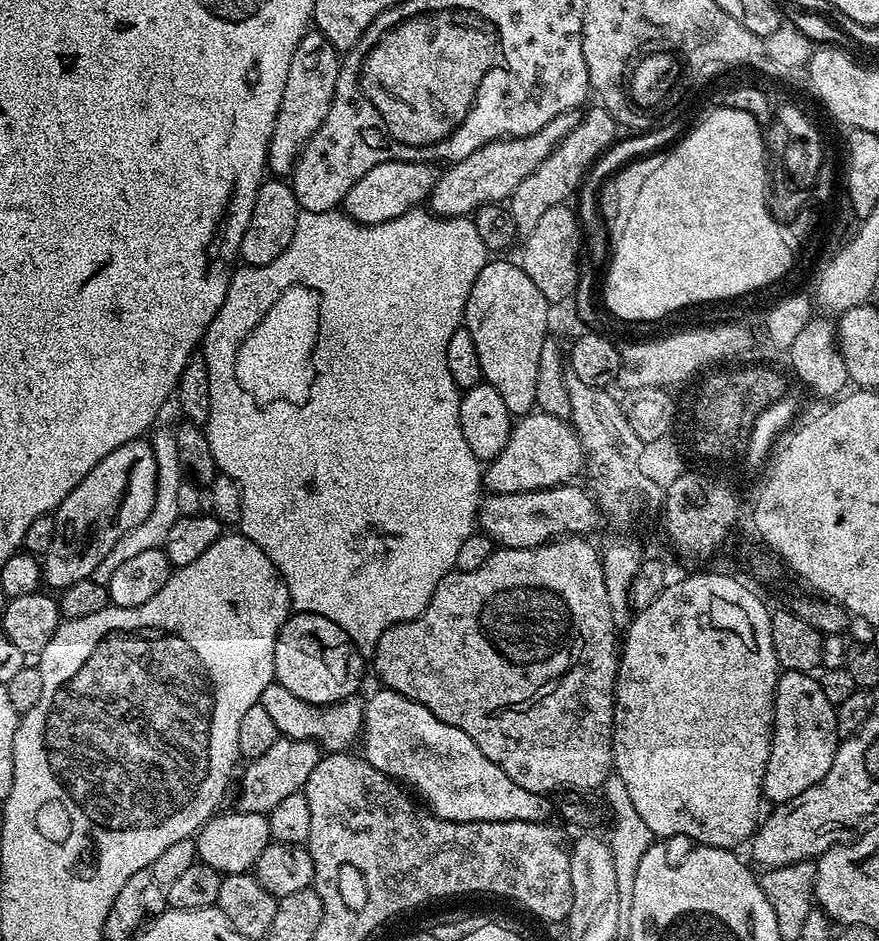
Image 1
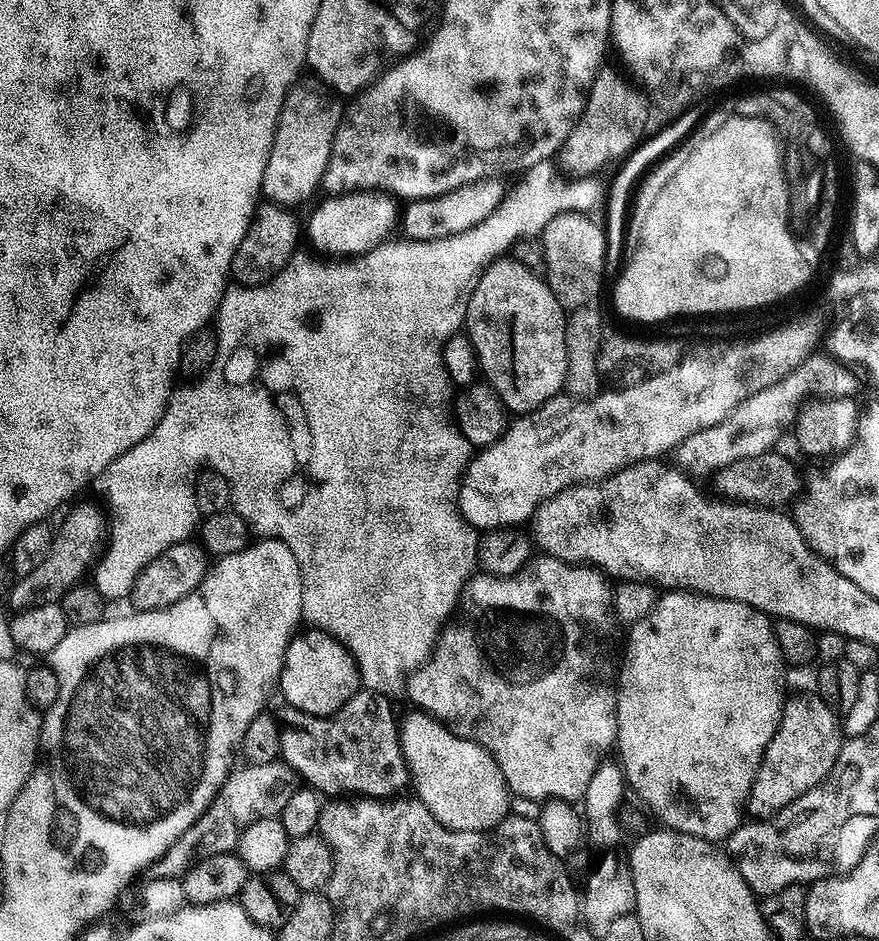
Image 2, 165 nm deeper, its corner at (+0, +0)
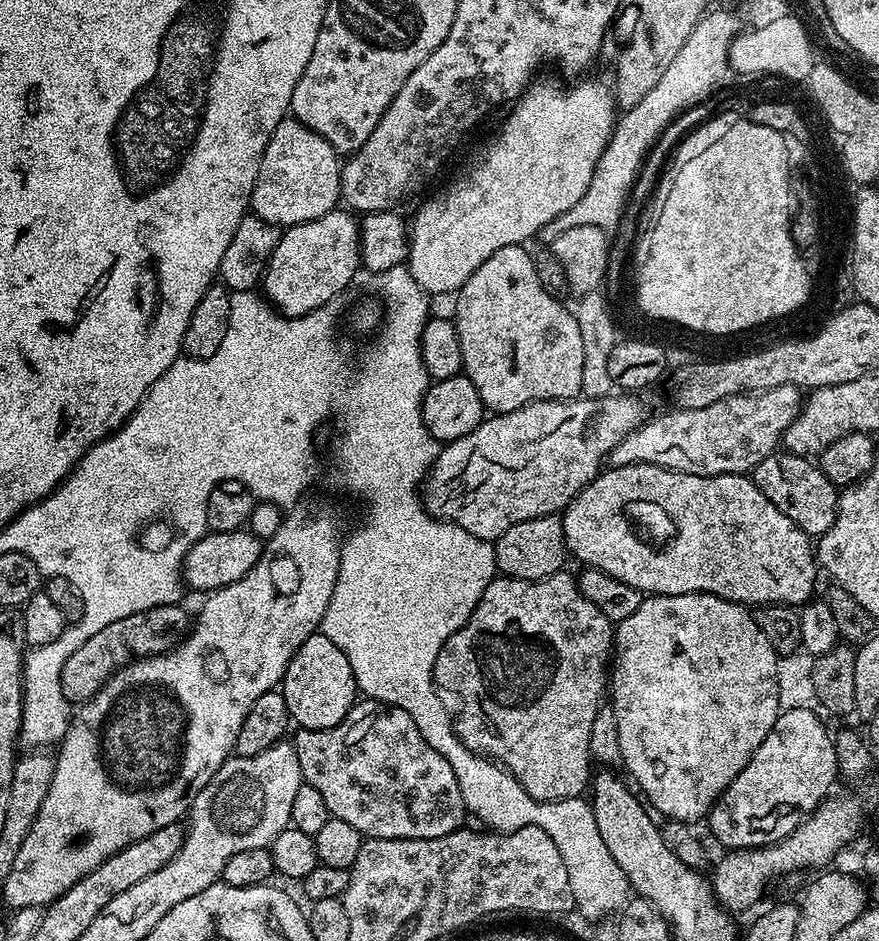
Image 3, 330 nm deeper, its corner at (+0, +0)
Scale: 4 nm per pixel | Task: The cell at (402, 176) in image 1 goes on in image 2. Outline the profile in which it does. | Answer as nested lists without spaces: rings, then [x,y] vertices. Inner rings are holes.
[[[343,192],[341,196],[328,194],[323,198],[325,200],[309,214],[308,224],[306,220],[306,240],[308,236],[309,242],[321,252],[321,257],[361,256],[385,243],[393,235],[398,222],[398,204],[387,193]]]

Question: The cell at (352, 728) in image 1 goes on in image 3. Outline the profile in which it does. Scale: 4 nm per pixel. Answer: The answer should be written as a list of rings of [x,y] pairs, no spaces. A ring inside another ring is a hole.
[[[364,698],[352,705],[346,718],[342,722],[338,722],[338,726],[326,730],[300,728],[297,733],[294,743],[298,754],[298,766],[302,766],[304,783],[314,786],[314,790],[318,790],[318,794],[322,794],[331,819],[350,822],[350,826],[354,826],[354,830],[358,830],[361,836],[374,840],[378,838],[440,838],[457,831],[463,825],[460,823],[463,822],[464,816],[466,817],[466,809],[462,790],[458,790],[458,778],[454,778],[454,770],[450,766],[450,762],[446,762],[446,758],[442,758],[442,754],[438,754],[438,750],[434,750],[434,746],[430,746],[430,742],[426,742],[426,738],[422,738],[422,734],[418,734],[418,726],[414,726],[414,718],[410,718],[410,714],[406,714],[406,710],[393,704],[379,704],[376,700]]]

